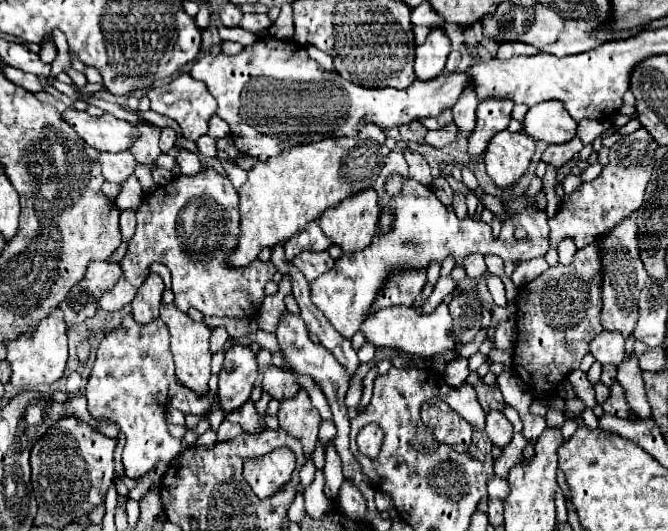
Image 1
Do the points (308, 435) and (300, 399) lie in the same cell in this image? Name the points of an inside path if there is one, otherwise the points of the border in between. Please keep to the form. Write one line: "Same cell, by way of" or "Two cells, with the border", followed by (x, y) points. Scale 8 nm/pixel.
Same cell, by way of (301, 427)

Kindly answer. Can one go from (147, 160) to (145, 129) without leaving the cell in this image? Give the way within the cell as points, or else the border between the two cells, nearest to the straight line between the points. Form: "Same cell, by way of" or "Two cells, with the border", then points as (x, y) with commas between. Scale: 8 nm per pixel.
Same cell, by way of (145, 160)

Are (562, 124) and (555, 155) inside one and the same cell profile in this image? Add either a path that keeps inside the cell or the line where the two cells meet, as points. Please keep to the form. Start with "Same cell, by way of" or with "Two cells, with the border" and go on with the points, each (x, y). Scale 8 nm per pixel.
Two cells, with the border (548, 145), (565, 144), (566, 142), (572, 140), (572, 138), (575, 138), (577, 135)

